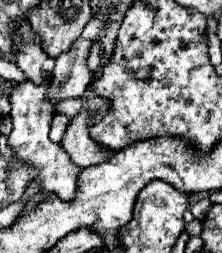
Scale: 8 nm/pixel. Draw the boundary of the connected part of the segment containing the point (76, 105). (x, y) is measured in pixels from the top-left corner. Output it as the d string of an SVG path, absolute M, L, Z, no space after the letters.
M71 98L71 100L67 100L67 102L61 102L61 104L57 104L57 114L65 114L65 116L75 116L77 114L77 110L81 110L81 100L79 98Z

